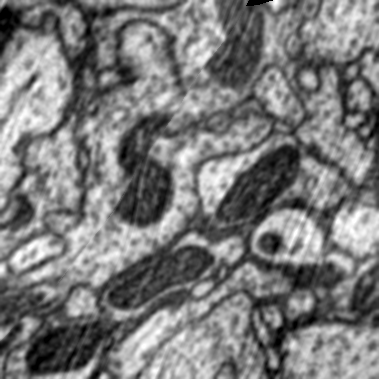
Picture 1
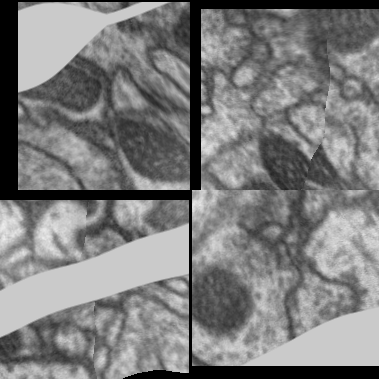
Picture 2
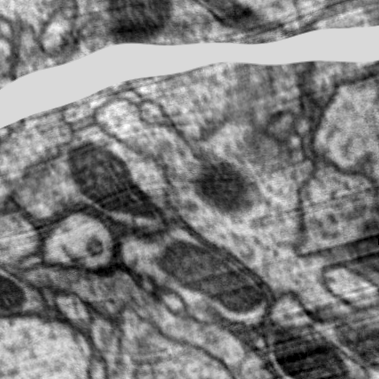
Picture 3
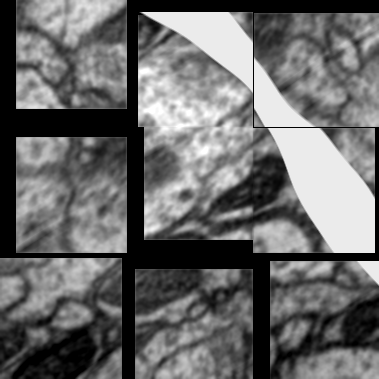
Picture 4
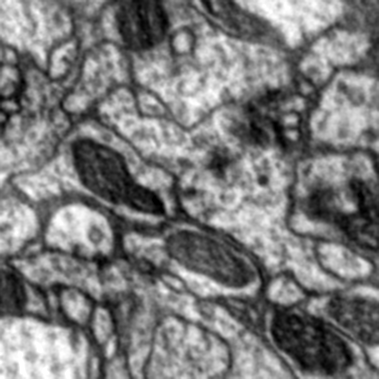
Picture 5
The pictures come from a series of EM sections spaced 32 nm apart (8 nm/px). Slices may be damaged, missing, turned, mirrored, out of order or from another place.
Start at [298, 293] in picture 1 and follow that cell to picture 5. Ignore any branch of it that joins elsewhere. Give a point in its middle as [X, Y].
[76, 306]

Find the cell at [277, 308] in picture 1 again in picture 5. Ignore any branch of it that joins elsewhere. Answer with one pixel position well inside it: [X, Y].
[102, 325]

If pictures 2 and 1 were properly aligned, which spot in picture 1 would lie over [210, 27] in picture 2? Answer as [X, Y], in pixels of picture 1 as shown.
[334, 15]

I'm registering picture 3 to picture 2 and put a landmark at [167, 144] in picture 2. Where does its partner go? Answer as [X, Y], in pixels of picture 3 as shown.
[317, 351]

